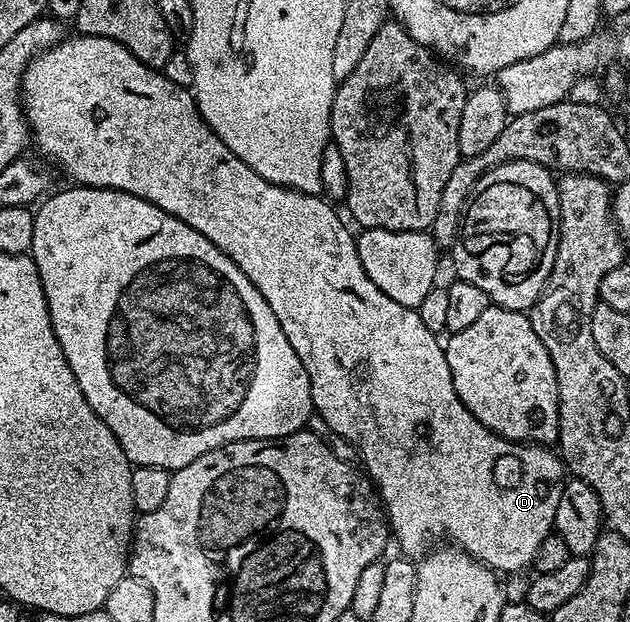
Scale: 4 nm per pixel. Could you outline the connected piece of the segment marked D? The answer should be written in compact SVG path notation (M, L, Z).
M79 33L73 34L71 37L65 37L48 48L47 51L42 51L38 55L33 55L32 60L28 62L28 68L24 70L24 76L20 82L22 92L22 110L25 119L28 121L30 128L30 139L36 147L45 155L43 158L56 159L56 163L69 175L73 184L82 187L105 187L106 189L114 189L122 193L130 193L134 197L142 197L142 201L150 201L154 205L158 205L158 209L162 209L166 213L170 213L174 217L178 217L178 221L182 221L186 225L190 225L190 229L198 229L198 233L202 233L202 237L206 237L213 245L216 246L222 253L226 253L226 257L230 257L230 261L234 261L234 265L238 265L238 269L242 269L242 273L246 273L246 277L258 289L258 293L262 293L262 297L266 301L266 305L270 305L270 309L274 313L274 317L278 317L278 325L282 325L282 333L286 333L286 341L290 341L290 345L294 348L294 353L298 353L298 361L302 361L302 365L306 369L306 373L310 377L310 393L312 394L313 408L322 417L322 421L326 421L326 425L334 433L338 433L346 441L350 441L355 447L359 462L362 464L363 470L366 472L369 479L372 480L380 497L380 502L384 504L384 510L388 516L388 526L390 528L391 538L394 543L400 546L399 554L404 557L423 557L428 554L433 546L432 535L436 539L440 539L445 535L445 540L451 541L460 550L465 551L468 555L472 555L480 563L485 563L487 567L492 568L497 573L505 573L504 571L520 571L523 567L531 568L536 562L536 554L538 553L538 545L542 545L542 541L546 541L546 537L553 534L556 525L556 514L558 513L558 497L562 497L562 489L566 482L566 468L557 452L549 449L547 446L539 443L514 443L511 439L503 439L500 435L495 435L490 429L486 429L486 425L482 425L482 421L478 421L474 417L474 413L470 413L470 409L466 409L466 405L462 405L462 401L458 397L458 393L454 393L454 377L450 377L450 365L446 365L446 353L444 352L444 343L441 342L433 331L426 329L426 325L422 325L422 317L419 310L407 307L406 305L398 305L398 301L394 301L390 297L386 297L386 293L382 293L382 289L378 289L378 285L374 285L374 281L370 281L370 277L366 277L366 269L362 269L362 261L358 257L358 249L356 248L356 235L353 232L348 232L348 227L342 220L336 216L336 211L331 202L327 198L320 195L307 195L301 191L295 191L293 187L279 187L270 181L266 181L258 173L254 173L254 169L250 169L250 165L246 165L246 161L242 161L234 153L230 153L230 149L217 135L209 129L207 123L200 115L200 110L196 107L196 96L192 94L187 87L179 87L171 83L165 77L163 70L156 70L146 66L138 57L134 57L130 53L130 49L123 47L118 41L108 40L102 36L82 35Z

